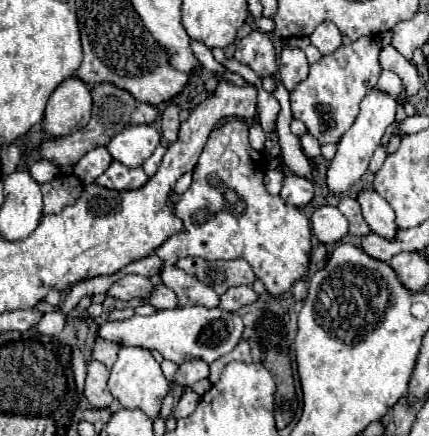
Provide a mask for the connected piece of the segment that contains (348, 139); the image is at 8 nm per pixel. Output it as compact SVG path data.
M371 90L363 102L361 102L361 112L357 116L357 120L353 122L353 126L343 134L341 142L337 144L337 154L331 160L329 168L327 168L327 188L331 194L341 194L347 192L365 172L369 166L369 160L375 152L375 148L381 142L381 136L385 132L387 126L391 126L395 122L395 110L397 110L397 102L379 90Z

